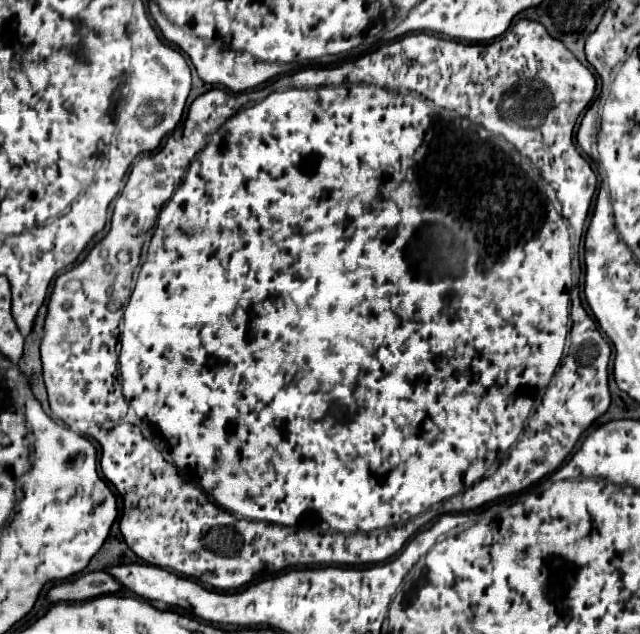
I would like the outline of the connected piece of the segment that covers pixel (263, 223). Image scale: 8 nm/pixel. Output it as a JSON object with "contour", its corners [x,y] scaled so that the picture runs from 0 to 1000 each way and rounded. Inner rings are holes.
{"contour":[[[809,32],[809,35],[806,35],[806,38],[803,38],[803,44],[797,44],[797,47],[794,47],[794,50],[791,50],[791,54],[784,54],[784,57],[781,57],[781,60],[775,60],[775,63],[769,63],[769,66],[741,66],[741,69],[728,69],[728,66],[716,66],[716,63],[697,63],[697,60],[688,60],[688,57],[675,57],[675,54],[666,54],[666,50],[650,50],[650,54],[638,54],[638,57],[628,57],[628,60],[625,60],[625,63],[619,63],[619,66],[609,66],[609,69],[600,69],[600,73],[594,73],[594,76],[591,76],[591,79],[584,79],[584,82],[578,82],[578,85],[569,85],[569,88],[563,88],[563,91],[556,91],[556,95],[553,95],[553,98],[541,98],[541,101],[534,101],[534,104],[528,104],[528,107],[491,107],[491,110],[478,110],[478,114],[484,114],[484,117],[478,117],[478,120],[484,120],[484,132],[494,132],[494,136],[456,136],[456,126],[463,126],[463,120],[453,120],[453,123],[441,123],[441,126],[434,126],[434,129],[431,129],[431,132],[425,132],[425,136],[419,136],[419,139],[413,139],[413,142],[397,142],[397,145],[384,145],[384,148],[359,148],[359,145],[353,145],[353,142],[344,142],[344,139],[334,139],[334,142],[328,142],[328,145],[322,145],[322,148],[316,148],[316,151],[309,151],[309,155],[306,155],[306,158],[303,158],[303,161],[300,161],[300,164],[297,164],[297,170],[294,170],[294,183],[291,183],[291,192],[288,192],[288,202],[284,202],[284,211],[281,211],[281,215],[266,215],[266,218],[263,218],[263,221],[259,221],[259,227],[256,227],[256,233],[250,233],[250,237],[247,237],[247,240],[241,240],[241,243],[231,243],[231,246],[222,246],[222,249],[216,249],[216,252],[213,252],[213,256],[209,256],[209,262],[206,262],[206,271],[203,271],[203,278],[200,278],[200,284],[197,284],[197,293],[194,293],[194,300],[191,300],[191,303],[188,303],[188,309],[184,309],[184,312],[181,312],[181,319],[178,319],[178,331],[175,331],[175,347],[172,347],[172,363],[169,363],[169,369],[166,369],[166,372],[163,372],[163,375],[159,375],[159,379],[156,379],[156,382],[153,382],[153,385],[147,385],[147,388],[144,388],[144,394],[141,394],[141,397],[138,397],[138,404],[134,404],[134,407],[131,407],[131,410],[128,410],[128,413],[122,413],[122,416],[119,416],[119,420],[113,420],[113,423],[109,423],[109,426],[106,426],[106,429],[100,429],[100,432],[94,432],[94,435],[91,435],[91,438],[88,438],[88,448],[84,448],[84,457],[81,457],[81,467],[78,467],[78,479],[75,479],[75,502],[72,502],[72,527],[69,527],[69,536],[66,536],[66,546],[63,546],[63,555],[66,555],[66,579],[67,579],[67,585],[66,585],[66,591],[67,591],[67,596],[69,596],[69,606],[72,606],[72,618],[75,618],[75,634],[78,634],[78,644],[81,644],[81,653],[84,653],[84,659],[91,659],[91,662],[97,662],[97,669],[100,669],[100,672],[106,672],[106,675],[109,675],[109,678],[116,678],[116,681],[119,681],[119,685],[128,685],[128,688],[141,688],[141,691],[147,691],[147,694],[150,694],[150,697],[153,697],[153,700],[156,700],[156,707],[159,707],[159,719],[156,719],[156,735],[159,735],[159,748],[163,748],[163,754],[166,754],[166,757],[169,757],[169,760],[175,760],[175,767],[178,767],[178,770],[181,770],[181,773],[184,773],[184,779],[188,779],[188,782],[191,782],[191,795],[194,795],[194,801],[191,801],[191,817],[188,817],[188,839],[191,839],[191,845],[194,845],[194,852],[197,852],[197,858],[200,858],[200,864],[203,864],[203,868],[206,868],[206,871],[209,871],[209,874],[213,874],[213,877],[216,877],[216,880],[222,880],[222,883],[225,883],[225,886],[231,886],[231,890],[238,890],[238,893],[250,893],[250,896],[269,896],[269,899],[272,899],[272,902],[278,902],[278,905],[288,905],[288,909],[300,909],[300,912],[306,912],[306,915],[313,915],[313,918],[319,918],[319,921],[325,921],[325,924],[331,924],[331,927],[338,927],[338,931],[366,931],[366,927],[375,927],[375,924],[384,924],[384,921],[391,921],[391,918],[394,918],[394,915],[400,915],[400,912],[403,912],[403,909],[413,909],[413,905],[431,905],[431,902],[434,902],[434,899],[441,899],[441,896],[450,896],[450,893],[484,893],[484,890],[509,890],[509,893],[516,893],[516,890],[528,890],[528,893],[541,893],[541,890],[591,890],[591,888],[595,888],[595,886],[600,886],[600,883],[606,883],[606,880],[609,880],[609,877],[616,877],[616,874],[619,874],[619,871],[622,871],[622,868],[625,868],[625,864],[628,864],[628,861],[631,861],[631,855],[634,855],[634,852],[638,852],[638,849],[641,849],[641,845],[644,845],[644,842],[647,842],[647,839],[650,839],[650,836],[653,836],[653,833],[656,833],[656,830],[663,830],[663,826],[666,826],[666,823],[672,823],[672,820],[675,820],[675,817],[678,817],[678,814],[681,814],[681,811],[684,811],[684,814],[688,814],[688,811],[694,811],[694,808],[734,808],[734,804],[744,804],[744,801],[750,801],[750,798],[756,798],[756,795],[763,795],[763,792],[769,792],[769,789],[778,789],[778,785],[784,785],[784,782],[794,782],[794,779],[803,779],[803,776],[813,776],[813,773],[819,773],[819,770],[825,770],[825,767],[828,767],[828,763],[834,763],[834,760],[841,760],[841,757],[844,757],[844,754],[847,754],[847,751],[853,751],[853,748],[859,748],[859,744],[866,744],[866,741],[869,741],[869,738],[872,738],[872,735],[875,735],[875,732],[878,732],[878,729],[881,729],[881,722],[884,722],[884,719],[888,719],[888,716],[891,716],[891,713],[894,713],[894,707],[897,707],[897,700],[900,700],[900,697],[903,697],[903,691],[906,691],[906,688],[909,688],[909,685],[913,685],[913,681],[916,681],[916,678],[919,678],[919,675],[922,675],[922,672],[925,672],[925,669],[928,669],[928,666],[931,666],[931,662],[934,662],[934,659],[938,659],[938,656],[941,656],[941,653],[944,653],[944,650],[947,650],[947,647],[950,647],[950,640],[953,640],[953,615],[950,615],[950,571],[953,571],[953,558],[956,558],[956,549],[953,549],[953,543],[950,543],[950,539],[947,539],[947,536],[944,536],[944,530],[941,530],[941,527],[938,527],[938,521],[934,521],[934,514],[931,514],[931,508],[928,508],[928,505],[925,505],[925,502],[922,502],[922,498],[919,498],[919,492],[916,492],[916,489],[913,489],[913,486],[909,486],[909,479],[906,479],[906,470],[903,470],[903,464],[897,464],[897,467],[894,467],[894,489],[891,489],[891,486],[889,486],[889,483],[891,483],[891,464],[888,464],[888,461],[891,461],[891,448],[894,448],[894,426],[891,426],[891,391],[894,391],[894,388],[891,388],[891,369],[888,369],[888,353],[891,353],[891,360],[894,360],[894,369],[897,369],[897,372],[900,372],[900,375],[906,375],[906,372],[909,372],[909,366],[913,366],[913,353],[916,353],[916,344],[919,344],[919,331],[922,331],[922,322],[925,322],[925,309],[928,309],[928,303],[931,303],[931,274],[928,274],[928,271],[925,271],[925,265],[922,265],[922,259],[919,259],[919,256],[916,256],[916,252],[913,252],[913,249],[909,249],[909,246],[906,246],[906,243],[903,243],[903,240],[897,240],[897,227],[894,227],[894,237],[891,237],[891,215],[894,215],[894,205],[897,205],[897,196],[900,196],[900,189],[903,189],[903,183],[906,183],[906,180],[909,180],[909,177],[913,177],[913,174],[916,174],[916,170],[919,170],[919,167],[922,167],[922,161],[925,161],[925,158],[928,158],[928,148],[931,148],[931,123],[928,123],[928,117],[925,117],[925,114],[922,114],[922,110],[919,110],[919,107],[916,107],[916,104],[913,104],[913,101],[906,101],[906,98],[903,98],[903,95],[900,95],[900,88],[897,88],[897,85],[894,85],[894,82],[891,82],[891,79],[888,79],[888,76],[884,76],[884,73],[881,73],[881,69],[878,69],[878,66],[875,66],[875,63],[866,63],[866,60],[863,60],[863,57],[859,57],[859,54],[856,54],[856,50],[853,50],[853,47],[850,47],[850,44],[847,44],[847,38],[841,38],[841,35],[831,35],[831,32]],[[438,132],[450,132],[450,142],[444,142],[444,145],[431,145],[431,139],[434,139],[434,136],[438,136]],[[850,284],[853,284],[853,287],[856,287],[856,290],[859,290],[859,293],[863,293],[863,297],[866,297],[866,300],[869,300],[869,306],[872,306],[872,315],[875,315],[875,322],[878,322],[878,338],[875,338],[875,331],[869,331],[869,325],[866,325],[866,319],[863,319],[863,315],[859,315],[859,312],[856,312],[856,306],[853,306],[853,297],[856,297],[856,290],[853,290],[853,287],[850,287]],[[231,372],[238,372],[238,382],[234,382],[234,391],[231,391],[231,407],[228,407],[228,416],[225,416],[225,420],[222,420],[222,426],[219,426],[219,435],[216,435],[216,445],[213,445],[213,451],[209,451],[209,461],[206,461],[206,450],[205,450],[205,448],[206,448],[206,429],[209,429],[209,423],[213,423],[213,420],[216,420],[216,404],[219,404],[219,397],[222,397],[222,391],[225,391],[225,385],[228,385],[228,382],[231,382]],[[188,394],[200,394],[200,401],[203,401],[203,413],[184,413],[184,410],[181,410],[181,401],[184,401],[184,397],[188,397]],[[166,416],[172,416],[172,420],[175,420],[175,426],[172,426],[172,429],[166,429],[166,426],[163,426],[163,420],[166,420]],[[192,492],[194,492],[194,521],[191,521],[191,527],[188,527],[188,524],[186,524],[186,514],[188,514],[188,505],[189,505],[189,503],[191,503],[191,502],[192,502]],[[889,522],[891,522],[891,539],[888,539],[888,552],[884,552],[884,562],[881,562],[881,568],[878,568],[878,555],[881,555],[881,539],[884,539],[884,530],[888,530],[888,525],[889,525]],[[186,527],[188,527],[188,539],[191,539],[191,552],[188,552],[188,565],[184,565],[184,558],[183,558],[183,555],[181,555],[181,544],[183,544],[183,541],[184,541],[184,538],[186,538]],[[850,609],[856,609],[856,618],[853,618],[853,621],[850,621],[850,631],[847,631],[847,637],[844,637],[844,640],[841,640],[841,644],[838,644],[838,647],[834,647],[834,653],[831,653],[831,656],[828,656],[828,662],[825,662],[825,672],[822,672],[822,675],[819,675],[819,666],[822,666],[822,659],[825,659],[825,653],[828,653],[828,647],[831,647],[831,640],[834,640],[834,631],[841,631],[841,628],[844,628],[844,621],[847,621],[847,618],[850,618]],[[163,644],[169,644],[169,647],[172,647],[172,653],[163,653],[163,656],[159,656],[159,650],[163,650]],[[200,647],[206,647],[206,650],[209,650],[209,653],[213,653],[213,659],[216,659],[216,662],[209,662],[209,666],[200,666],[200,662],[197,662],[197,653],[200,653]],[[803,697],[806,697],[806,710],[800,710],[800,713],[797,713],[797,716],[794,716],[794,722],[791,722],[791,726],[788,726],[788,729],[784,729],[784,732],[781,732],[781,735],[778,735],[778,738],[775,738],[775,741],[772,741],[772,744],[769,744],[769,748],[766,748],[766,751],[756,751],[756,748],[759,748],[759,741],[763,741],[763,738],[766,738],[766,735],[769,735],[769,732],[772,732],[772,729],[775,729],[775,726],[781,726],[781,719],[784,719],[784,716],[788,716],[788,713],[791,713],[791,710],[794,710],[794,707],[797,707],[797,703],[800,703],[800,700],[803,700]],[[334,798],[341,798],[341,801],[347,801],[347,804],[350,804],[350,801],[356,801],[356,808],[334,808]],[[406,823],[416,823],[416,826],[434,826],[434,830],[450,830],[450,833],[416,833],[416,826],[406,826]]]}

